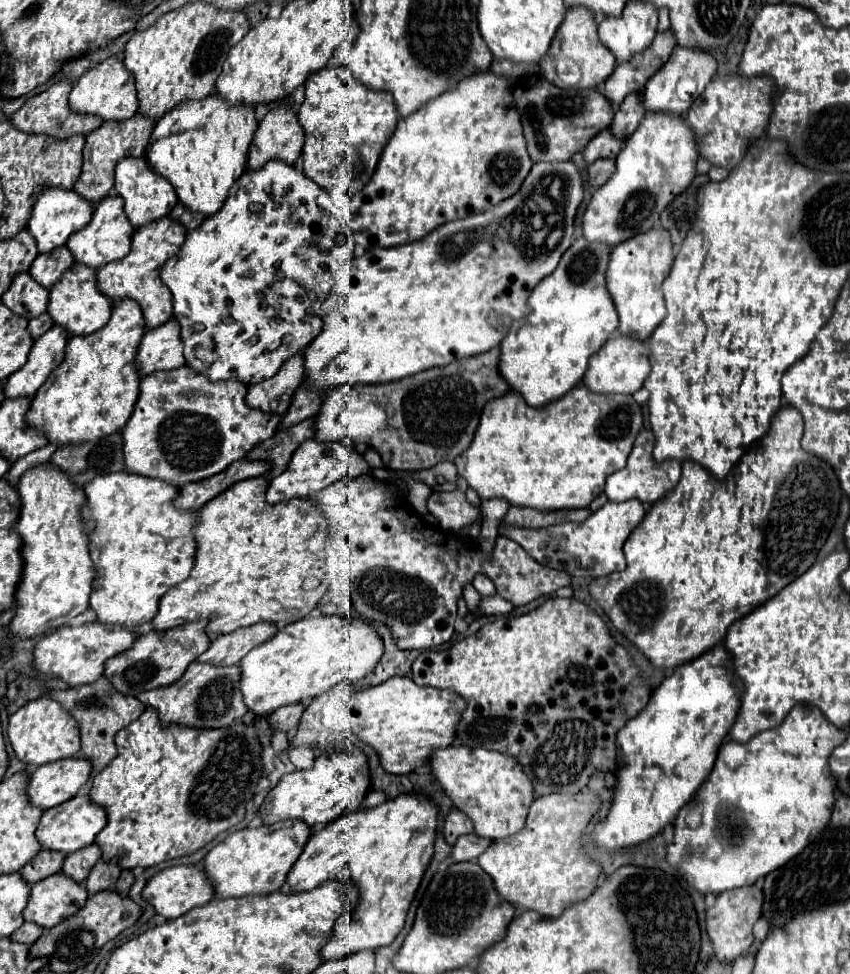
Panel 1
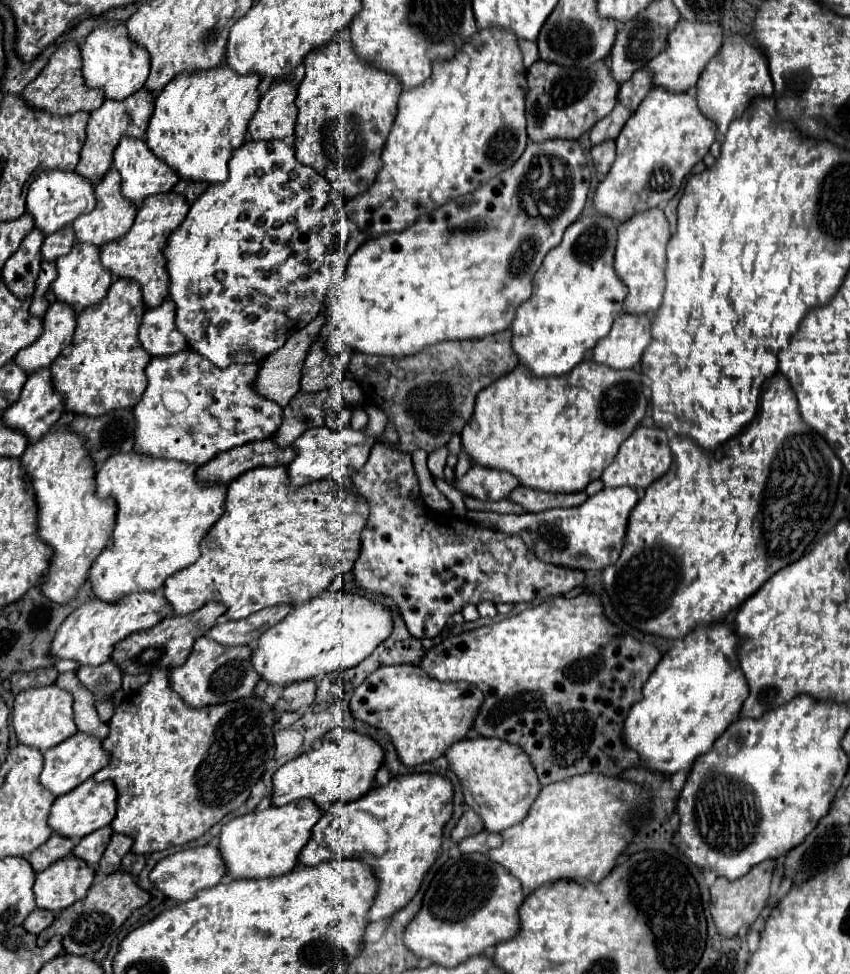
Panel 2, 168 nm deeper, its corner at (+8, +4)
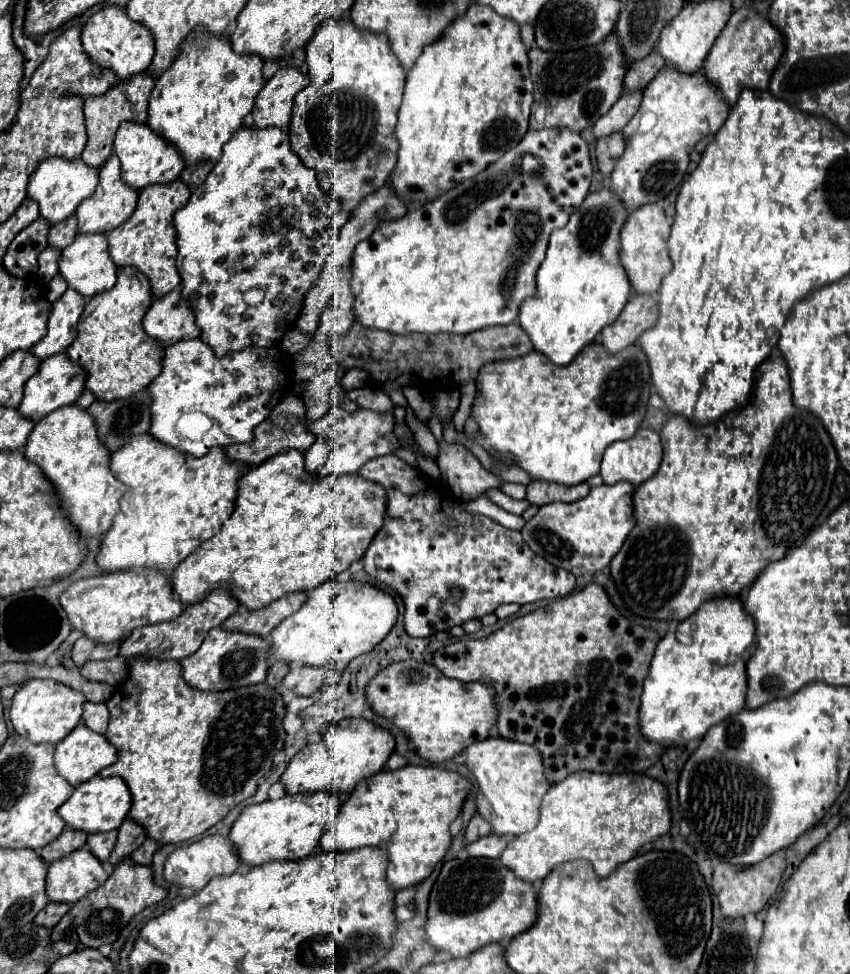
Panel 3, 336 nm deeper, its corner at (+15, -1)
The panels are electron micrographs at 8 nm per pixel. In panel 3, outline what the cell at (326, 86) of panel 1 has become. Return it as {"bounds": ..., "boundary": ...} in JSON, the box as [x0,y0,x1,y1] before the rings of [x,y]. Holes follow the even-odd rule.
{"bounds":[288,18,406,212],"boundary":[[[342,18],[340,22],[324,22],[324,26],[316,30],[312,42],[306,46],[306,64],[310,84],[294,98],[288,130],[290,144],[304,166],[316,170],[320,186],[336,198],[344,210],[352,212],[364,196],[386,184],[392,166],[396,166],[396,138],[392,138],[392,130],[402,104],[406,74],[400,70],[400,62],[392,58],[384,38],[376,38],[376,34],[360,34],[348,18]]]}

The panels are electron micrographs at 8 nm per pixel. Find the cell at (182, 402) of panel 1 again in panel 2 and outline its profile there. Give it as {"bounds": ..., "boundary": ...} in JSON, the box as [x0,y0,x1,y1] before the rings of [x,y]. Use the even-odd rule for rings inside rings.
{"bounds":[133,347,283,465],"boundary":[[[191,347],[173,353],[171,357],[153,357],[145,367],[147,389],[135,405],[137,437],[133,449],[159,459],[205,465],[221,451],[271,437],[281,425],[283,407],[255,393],[253,383],[259,367],[261,361],[253,365],[231,365],[227,369],[219,369]],[[165,391],[183,393],[189,401],[187,409],[181,413],[167,411],[161,401]]]}

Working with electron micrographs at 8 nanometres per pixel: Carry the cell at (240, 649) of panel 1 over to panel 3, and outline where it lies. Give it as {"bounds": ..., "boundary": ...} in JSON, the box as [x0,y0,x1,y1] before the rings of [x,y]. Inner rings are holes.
{"bounds":[220,594,306,638],"boundary":[[[290,594],[288,598],[280,598],[280,602],[272,602],[272,606],[264,606],[264,610],[256,610],[256,614],[236,612],[220,626],[228,632],[242,632],[266,638],[284,618],[300,610],[306,602],[306,594]]]}

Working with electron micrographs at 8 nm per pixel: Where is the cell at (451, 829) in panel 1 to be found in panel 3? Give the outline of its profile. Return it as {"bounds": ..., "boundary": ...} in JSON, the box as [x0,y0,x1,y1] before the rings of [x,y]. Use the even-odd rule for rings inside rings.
{"bounds":[464,814,492,844],"boundary":[[[474,814],[472,820],[470,820],[468,826],[466,826],[464,840],[470,844],[470,842],[474,842],[474,840],[478,840],[478,838],[490,834],[490,832],[492,832],[492,830],[490,830],[490,824],[488,824],[484,818],[480,818],[480,814]]]}

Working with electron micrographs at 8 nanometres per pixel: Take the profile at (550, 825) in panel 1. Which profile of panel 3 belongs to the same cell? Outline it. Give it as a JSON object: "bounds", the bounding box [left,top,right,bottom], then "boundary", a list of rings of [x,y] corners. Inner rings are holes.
{"bounds":[500,772,668,884],"boundary":[[[576,772],[564,782],[550,786],[542,800],[536,828],[508,842],[500,860],[520,880],[530,884],[544,880],[558,864],[572,860],[590,862],[594,872],[606,878],[618,864],[628,862],[642,846],[668,830],[668,792],[658,780],[638,772]]]}

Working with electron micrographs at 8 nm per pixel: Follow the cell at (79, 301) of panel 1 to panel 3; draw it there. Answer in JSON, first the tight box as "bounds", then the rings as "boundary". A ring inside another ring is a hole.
{"bounds":[58,234,116,298],"boundary":[[[78,234],[68,250],[62,250],[58,262],[58,274],[66,280],[68,288],[76,290],[84,298],[92,298],[100,292],[110,290],[116,284],[116,266],[108,254],[108,242],[104,234]]]}

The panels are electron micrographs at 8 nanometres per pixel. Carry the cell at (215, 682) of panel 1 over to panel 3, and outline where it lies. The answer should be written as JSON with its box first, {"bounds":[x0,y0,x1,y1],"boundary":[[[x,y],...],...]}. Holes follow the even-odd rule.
{"bounds":[182,628,268,692],"boundary":[[[214,628],[210,630],[210,634],[204,638],[202,646],[188,658],[184,658],[182,664],[182,678],[186,680],[186,684],[190,688],[202,690],[202,692],[218,692],[218,690],[236,690],[242,686],[252,686],[252,684],[260,684],[266,678],[266,658],[264,654],[268,652],[268,640],[262,638],[252,638],[250,634],[228,634],[226,630]]]}

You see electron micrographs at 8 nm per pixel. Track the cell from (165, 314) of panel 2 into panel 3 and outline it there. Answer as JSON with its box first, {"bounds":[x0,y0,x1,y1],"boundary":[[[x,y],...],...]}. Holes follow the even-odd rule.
{"bounds":[144,288,200,346],"boundary":[[[178,288],[164,298],[154,300],[144,316],[144,332],[158,340],[162,346],[170,346],[182,340],[200,336],[200,328],[194,322],[190,306],[180,298]]]}

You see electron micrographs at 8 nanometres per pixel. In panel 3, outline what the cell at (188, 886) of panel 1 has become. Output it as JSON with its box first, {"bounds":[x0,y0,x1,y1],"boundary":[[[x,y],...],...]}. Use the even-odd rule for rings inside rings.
{"bounds":[164,836,240,890],"boundary":[[[204,836],[196,844],[188,844],[182,848],[176,848],[166,864],[164,864],[164,880],[168,884],[176,884],[178,888],[194,888],[200,890],[204,888],[212,878],[216,876],[226,876],[236,872],[240,866],[240,860],[236,856],[234,846],[228,842],[226,836]]]}

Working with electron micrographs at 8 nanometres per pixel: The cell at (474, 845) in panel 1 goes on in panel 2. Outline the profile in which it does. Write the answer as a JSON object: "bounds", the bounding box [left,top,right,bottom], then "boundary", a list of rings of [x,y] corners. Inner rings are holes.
{"bounds":[459,831,503,853],"boundary":[[[481,831],[481,833],[473,835],[473,837],[463,839],[463,841],[459,843],[459,849],[461,849],[463,853],[489,853],[491,843],[493,843],[493,849],[495,849],[495,847],[501,845],[501,841],[503,841],[501,833],[493,833],[493,837],[491,837],[489,831]]]}

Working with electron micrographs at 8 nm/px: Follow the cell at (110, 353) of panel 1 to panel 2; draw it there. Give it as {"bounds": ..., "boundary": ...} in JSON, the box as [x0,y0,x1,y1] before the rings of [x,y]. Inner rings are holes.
{"bounds":[51,277,151,417],"boundary":[[[123,277],[109,287],[109,293],[103,297],[99,305],[95,305],[95,309],[83,309],[83,313],[77,315],[77,329],[71,345],[67,345],[51,365],[55,389],[65,395],[67,411],[73,411],[77,415],[99,417],[113,409],[133,407],[139,403],[139,397],[143,395],[147,385],[145,367],[151,359],[151,355],[145,353],[145,349],[139,345],[139,325],[145,309],[147,305],[143,305],[139,283]]]}

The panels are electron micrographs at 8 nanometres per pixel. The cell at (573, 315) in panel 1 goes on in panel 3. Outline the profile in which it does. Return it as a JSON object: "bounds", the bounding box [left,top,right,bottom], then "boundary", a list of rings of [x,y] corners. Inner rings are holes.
{"bounds":[518,188,628,366],"boundary":[[[606,188],[586,196],[582,206],[570,216],[568,224],[560,230],[554,230],[546,250],[546,258],[536,274],[536,294],[526,298],[520,306],[518,324],[530,336],[530,342],[536,352],[544,354],[550,362],[558,366],[568,366],[578,352],[596,340],[600,330],[608,324],[614,324],[618,314],[628,302],[628,278],[624,278],[624,268],[620,266],[620,226],[624,224],[628,212],[620,206],[620,200]]]}

